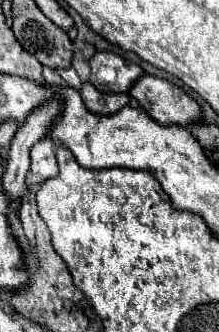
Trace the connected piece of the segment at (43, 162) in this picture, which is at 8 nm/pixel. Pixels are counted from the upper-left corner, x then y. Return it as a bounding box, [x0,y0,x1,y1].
[30,136,58,180]

